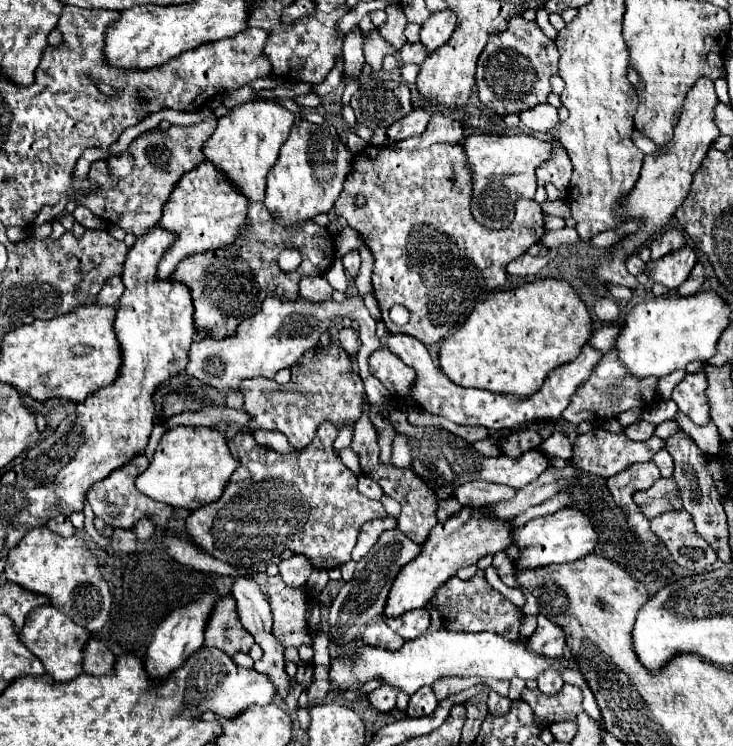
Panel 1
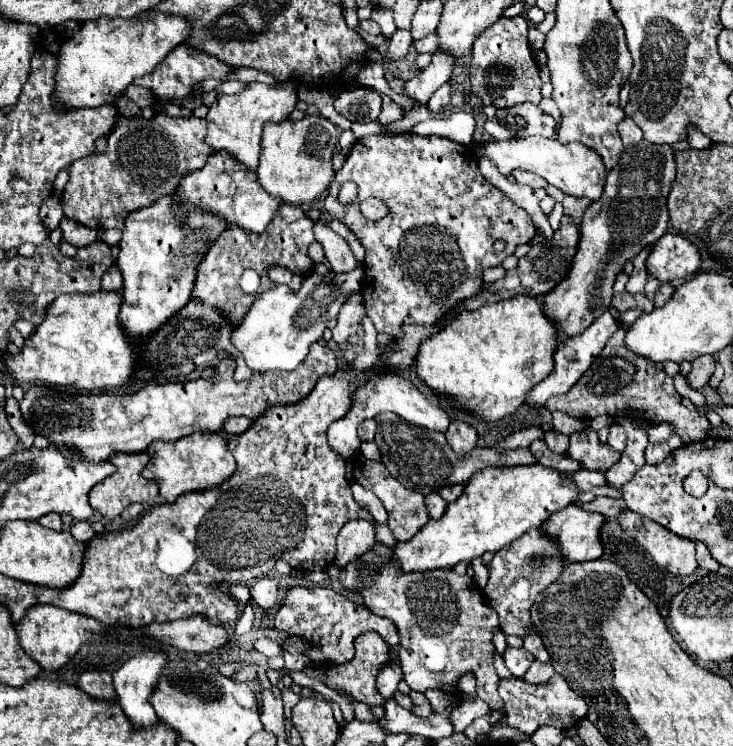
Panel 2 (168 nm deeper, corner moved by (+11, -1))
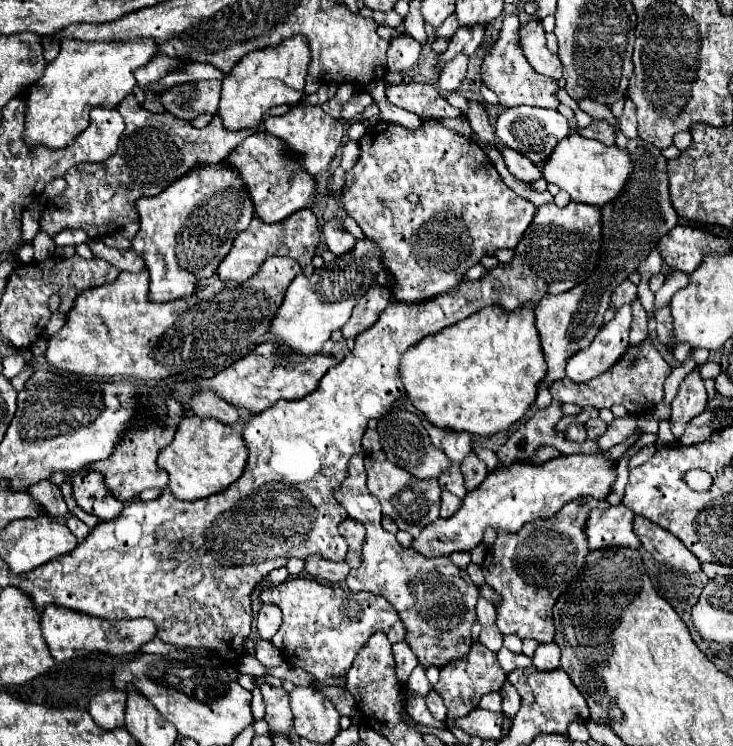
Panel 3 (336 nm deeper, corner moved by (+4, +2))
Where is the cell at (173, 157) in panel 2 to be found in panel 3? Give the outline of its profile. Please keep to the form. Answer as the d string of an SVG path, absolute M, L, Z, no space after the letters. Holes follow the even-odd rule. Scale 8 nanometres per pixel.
M128 93L116 107L126 121L126 131L120 137L116 155L104 163L80 163L66 171L66 191L54 197L40 215L40 231L54 237L64 229L82 229L88 237L98 239L106 233L116 233L120 227L138 221L136 201L146 195L158 195L178 177L202 163L218 163L228 157L256 129L228 131L216 115L204 129L194 129L188 121L176 119L170 113L150 113L142 109Z

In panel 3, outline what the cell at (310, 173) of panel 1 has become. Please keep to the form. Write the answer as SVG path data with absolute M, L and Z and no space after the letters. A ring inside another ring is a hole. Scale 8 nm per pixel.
M298 103L284 115L268 117L266 119L266 133L282 139L292 151L296 151L302 157L306 171L312 177L318 177L318 173L328 167L328 163L332 161L332 157L336 155L336 151L340 147L340 141L344 137L344 121L326 115L322 111L322 107Z

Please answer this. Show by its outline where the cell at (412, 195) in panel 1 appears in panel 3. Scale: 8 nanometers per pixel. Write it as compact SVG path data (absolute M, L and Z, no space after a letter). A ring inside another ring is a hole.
M386 121L368 127L360 139L360 159L354 169L346 173L342 203L364 235L380 243L386 255L384 263L396 279L392 301L404 303L420 303L446 293L456 287L464 279L464 273L484 255L492 255L498 249L514 249L536 213L530 201L518 197L504 185L478 143L450 131L438 121L422 121L416 129ZM410 193L418 195L416 203L406 199Z

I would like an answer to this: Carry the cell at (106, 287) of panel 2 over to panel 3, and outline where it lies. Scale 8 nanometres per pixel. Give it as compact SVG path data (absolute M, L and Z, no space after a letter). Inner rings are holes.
M92 239L86 245L92 249L94 255L98 255L98 259L108 261L120 271L138 273L144 269L144 259L140 259L140 255L136 255L136 251L132 249L112 249L112 247L106 247L100 239Z

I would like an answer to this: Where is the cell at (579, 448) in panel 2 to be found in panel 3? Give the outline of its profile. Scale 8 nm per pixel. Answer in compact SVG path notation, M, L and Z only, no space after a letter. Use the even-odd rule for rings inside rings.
M588 419L586 429L588 429L588 439L598 439L606 431L606 423L602 419Z

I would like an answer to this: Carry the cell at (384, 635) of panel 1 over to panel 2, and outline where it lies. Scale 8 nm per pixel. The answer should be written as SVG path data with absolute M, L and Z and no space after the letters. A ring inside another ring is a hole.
M363 632L355 640L355 658L327 670L327 686L345 690L365 704L383 706L385 700L375 688L377 670L387 662L389 646L375 632Z

